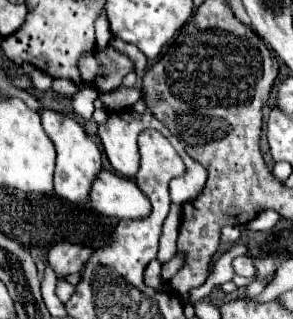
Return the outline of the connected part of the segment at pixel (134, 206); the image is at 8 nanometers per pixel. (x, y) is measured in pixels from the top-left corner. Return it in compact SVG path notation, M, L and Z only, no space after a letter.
M102 170L92 184L90 206L100 214L110 218L142 220L150 216L150 200L136 186L134 180L128 180L116 172Z

